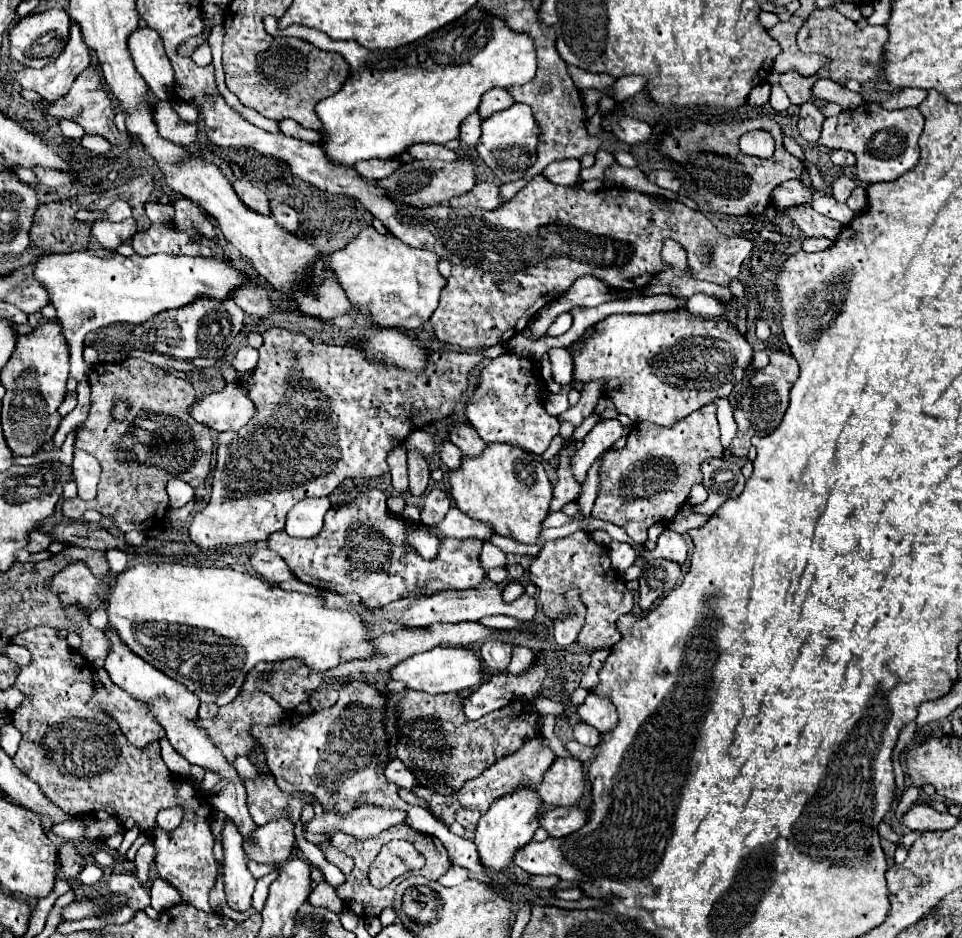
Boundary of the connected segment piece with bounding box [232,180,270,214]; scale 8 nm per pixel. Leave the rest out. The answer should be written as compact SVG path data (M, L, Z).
M234 180L232 186L234 186L236 194L240 194L240 200L250 210L256 210L258 214L270 214L270 206L268 206L270 200L260 188L256 188L256 186L252 186L250 182L244 182L244 180Z

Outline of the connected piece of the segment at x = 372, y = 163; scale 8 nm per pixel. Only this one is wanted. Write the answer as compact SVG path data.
M368 160L368 162L360 162L356 164L356 170L362 178L370 180L370 182L376 182L376 180L382 180L382 178L388 178L390 174L394 174L398 168L402 166L402 162L398 160Z

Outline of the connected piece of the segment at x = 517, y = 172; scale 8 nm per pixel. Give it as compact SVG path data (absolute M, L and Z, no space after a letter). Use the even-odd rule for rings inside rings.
M512 104L510 108L482 120L482 136L478 140L476 150L480 158L492 168L492 172L500 182L514 182L514 180L520 180L528 170L528 166L536 162L538 134L540 130L532 118L530 106Z

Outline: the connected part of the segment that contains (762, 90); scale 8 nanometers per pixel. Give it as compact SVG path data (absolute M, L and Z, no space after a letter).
M767 82L764 83L765 84L759 84L751 90L748 96L748 103L750 105L758 107L769 101L771 87Z

